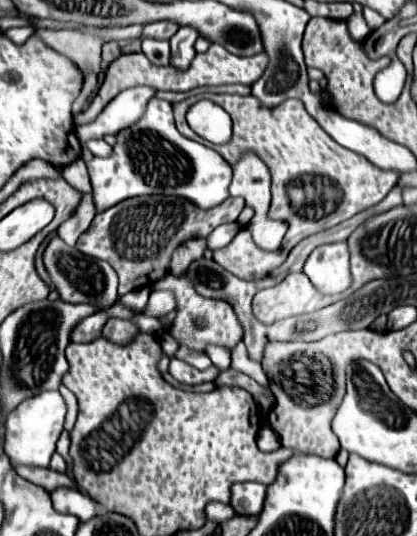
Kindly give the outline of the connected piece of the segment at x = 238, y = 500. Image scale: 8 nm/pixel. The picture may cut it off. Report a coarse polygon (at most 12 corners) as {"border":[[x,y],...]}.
{"border":[[233,485],[231,507],[239,515],[259,515],[267,485]]}

